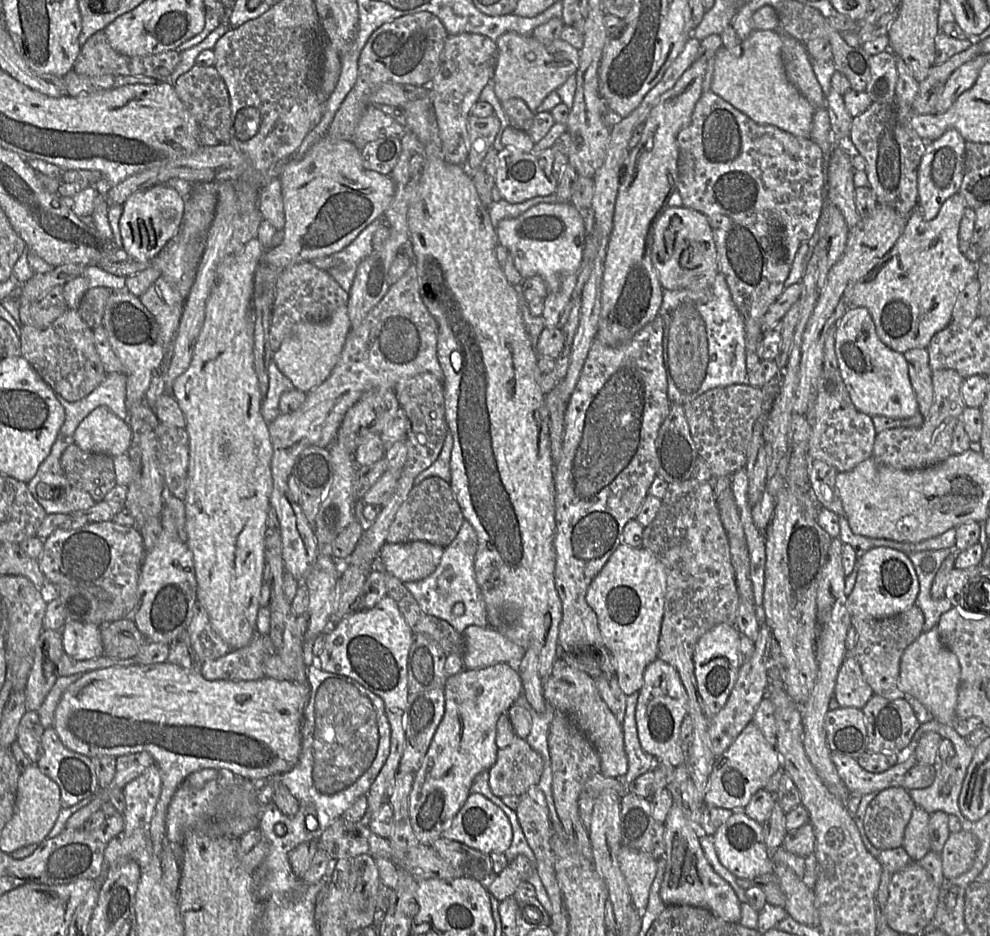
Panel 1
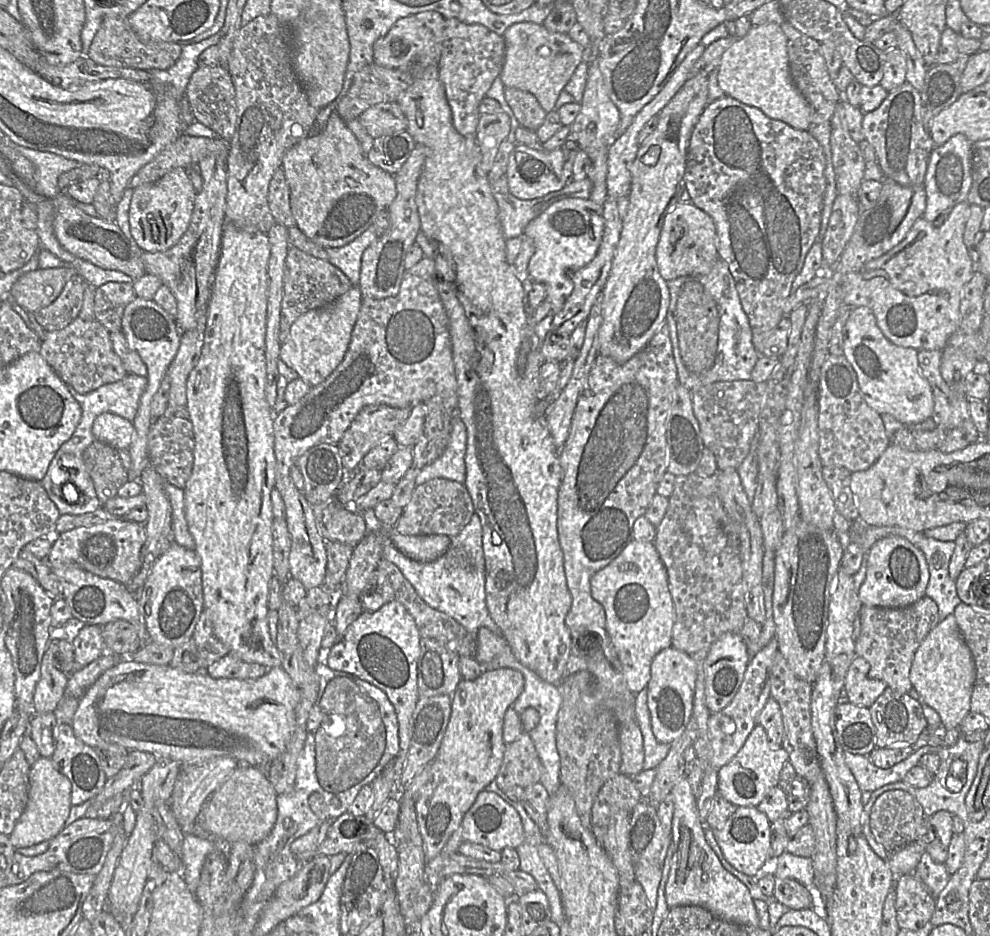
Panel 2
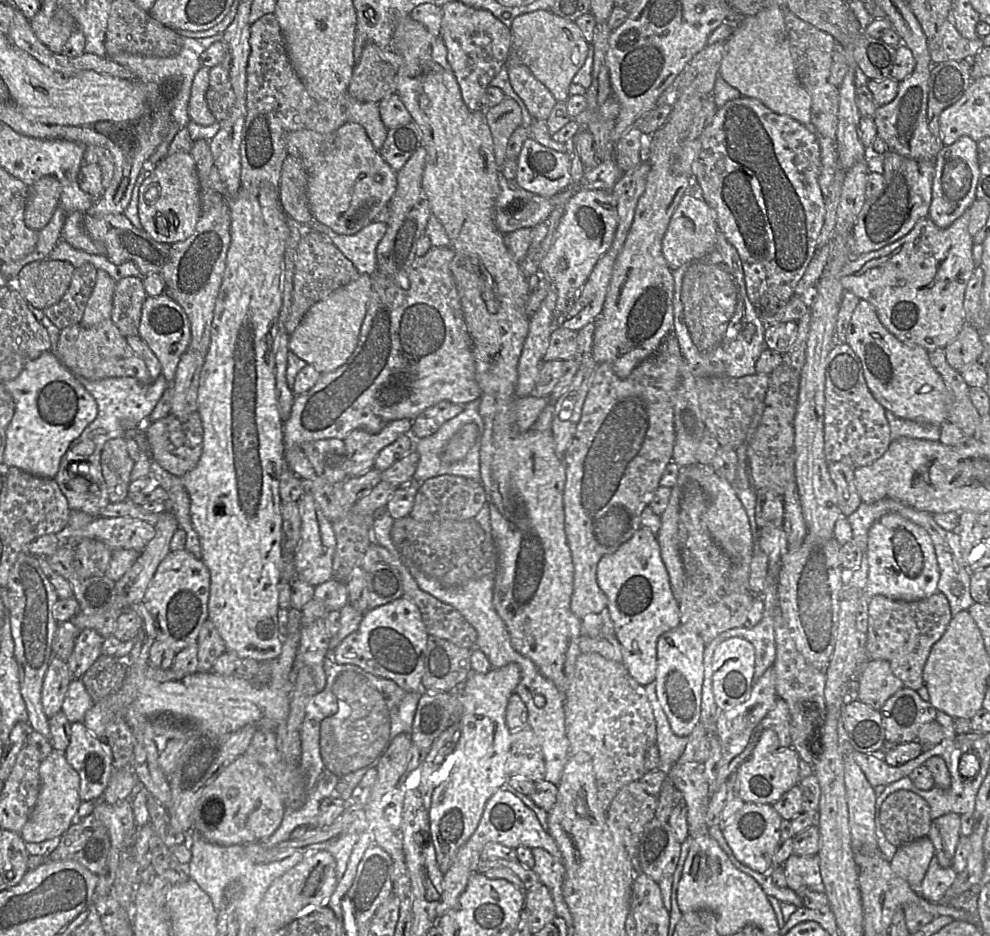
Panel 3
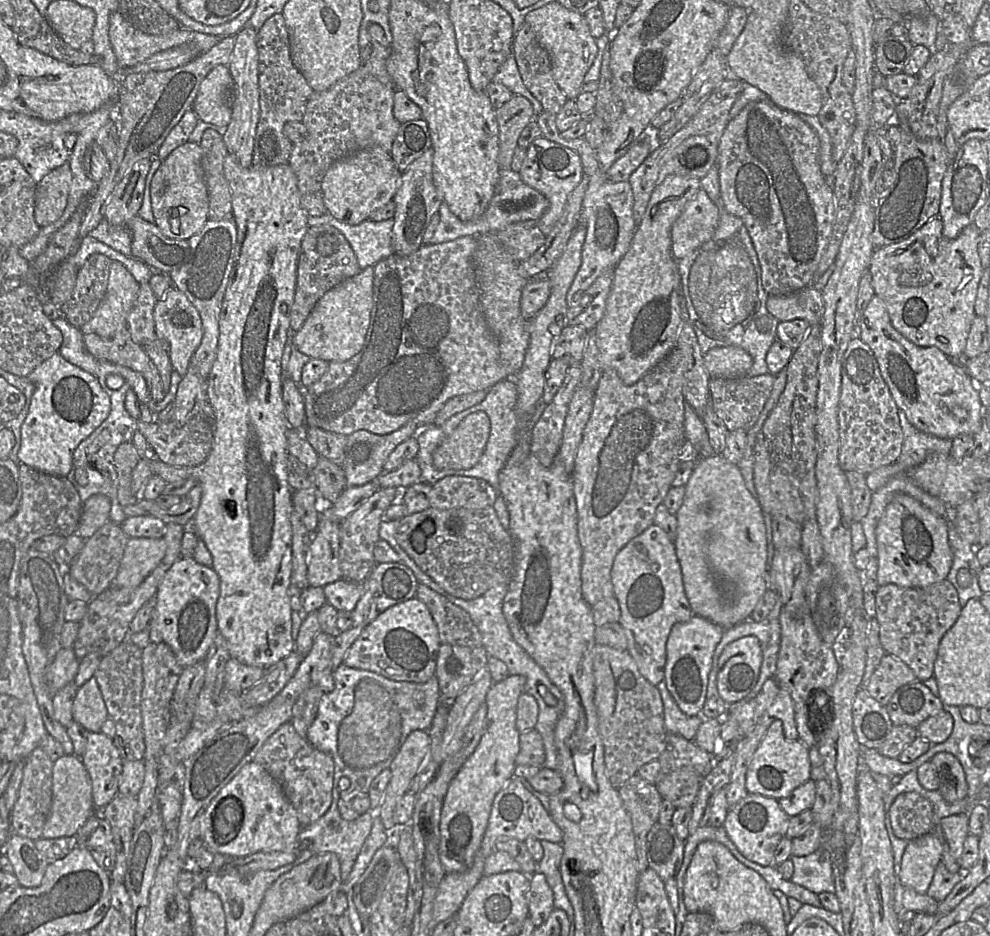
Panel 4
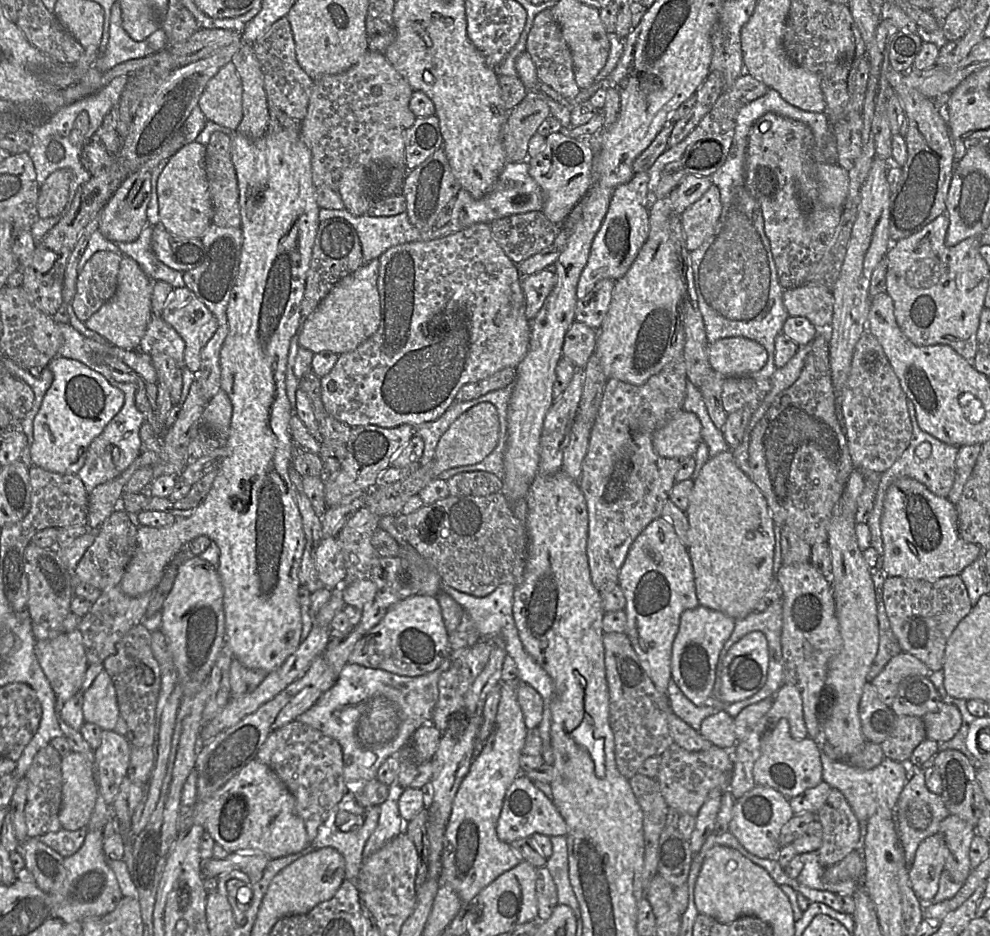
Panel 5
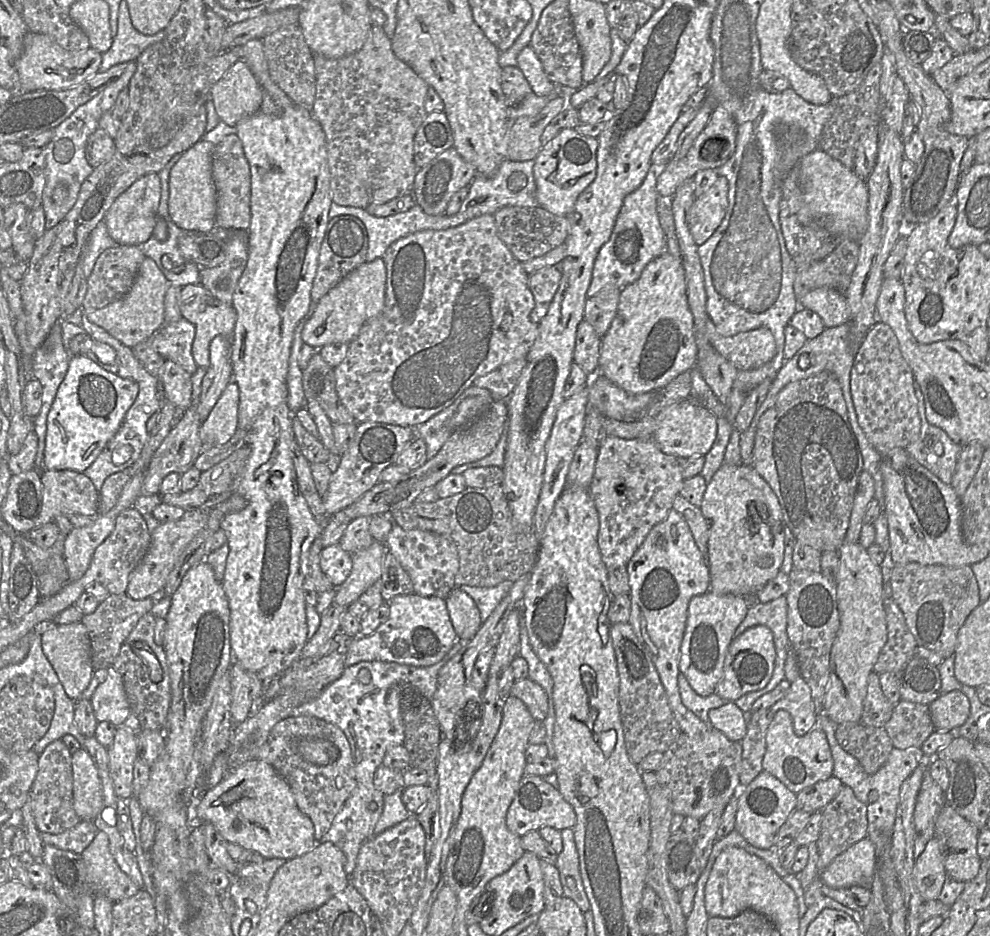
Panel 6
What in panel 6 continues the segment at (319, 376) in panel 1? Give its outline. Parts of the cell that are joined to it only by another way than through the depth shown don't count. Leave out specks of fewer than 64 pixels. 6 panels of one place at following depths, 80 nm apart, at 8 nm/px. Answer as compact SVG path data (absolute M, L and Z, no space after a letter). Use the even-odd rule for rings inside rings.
M383 257L365 262L350 272L320 300L303 329L304 344L321 349L334 343L351 343L362 327L382 312L386 280L387 270Z

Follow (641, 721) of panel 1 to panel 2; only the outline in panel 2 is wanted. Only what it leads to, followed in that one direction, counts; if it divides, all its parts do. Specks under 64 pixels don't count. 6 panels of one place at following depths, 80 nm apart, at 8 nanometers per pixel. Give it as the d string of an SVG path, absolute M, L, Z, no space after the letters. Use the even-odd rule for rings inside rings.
M670 646L654 657L646 690L650 725L659 742L672 744L685 731L692 717L696 679L696 662L687 653Z

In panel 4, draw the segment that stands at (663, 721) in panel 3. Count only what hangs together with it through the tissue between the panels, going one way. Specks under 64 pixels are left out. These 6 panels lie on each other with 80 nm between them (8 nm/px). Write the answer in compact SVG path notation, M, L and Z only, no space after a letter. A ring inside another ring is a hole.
M664 681L656 686L662 697L664 705L664 723L668 734L676 734L687 740L693 740L699 726L705 719L699 714L688 716L683 713L668 692Z

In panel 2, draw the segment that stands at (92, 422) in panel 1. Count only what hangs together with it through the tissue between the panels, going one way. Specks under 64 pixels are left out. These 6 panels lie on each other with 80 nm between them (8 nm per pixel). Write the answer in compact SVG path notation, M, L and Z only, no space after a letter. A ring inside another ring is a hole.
M106 412L95 418L92 433L98 442L106 443L117 450L123 450L131 446L135 429L129 420Z

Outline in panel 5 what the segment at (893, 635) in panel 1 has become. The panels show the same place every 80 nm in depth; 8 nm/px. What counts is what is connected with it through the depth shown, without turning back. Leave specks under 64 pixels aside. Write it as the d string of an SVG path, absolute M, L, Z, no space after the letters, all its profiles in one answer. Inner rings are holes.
M944 576L935 580L886 577L882 585L882 600L901 651L918 658L931 672L941 670L947 640L972 608L960 576Z

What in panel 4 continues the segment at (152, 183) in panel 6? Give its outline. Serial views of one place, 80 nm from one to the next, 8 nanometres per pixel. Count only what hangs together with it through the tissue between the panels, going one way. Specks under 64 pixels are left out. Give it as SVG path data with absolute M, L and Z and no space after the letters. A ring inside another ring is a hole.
M151 159L136 162L116 186L105 207L104 219L112 226L126 227L142 206Z

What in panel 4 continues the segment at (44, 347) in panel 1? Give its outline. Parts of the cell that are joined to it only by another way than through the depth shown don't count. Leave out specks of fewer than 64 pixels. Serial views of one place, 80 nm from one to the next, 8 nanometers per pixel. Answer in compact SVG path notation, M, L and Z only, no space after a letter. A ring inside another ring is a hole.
M87 333L83 336L88 352L95 358L125 366L144 376L154 403L159 403L165 397L162 378L153 362L148 358L142 346L135 344L132 339L105 339L97 334Z

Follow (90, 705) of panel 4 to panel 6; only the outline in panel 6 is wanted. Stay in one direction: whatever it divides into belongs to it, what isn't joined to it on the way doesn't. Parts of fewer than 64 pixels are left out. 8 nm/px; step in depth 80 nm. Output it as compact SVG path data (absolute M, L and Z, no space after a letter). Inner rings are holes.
M113 667L106 670L106 679L94 691L90 704L98 722L120 727L132 713L122 676Z

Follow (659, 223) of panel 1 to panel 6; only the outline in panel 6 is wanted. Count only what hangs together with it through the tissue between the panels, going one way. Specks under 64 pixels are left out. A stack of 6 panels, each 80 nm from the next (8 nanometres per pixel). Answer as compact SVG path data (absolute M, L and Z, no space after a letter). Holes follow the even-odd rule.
M720 176L687 211L687 225L698 246L705 243L720 226L728 207L728 188L728 180Z

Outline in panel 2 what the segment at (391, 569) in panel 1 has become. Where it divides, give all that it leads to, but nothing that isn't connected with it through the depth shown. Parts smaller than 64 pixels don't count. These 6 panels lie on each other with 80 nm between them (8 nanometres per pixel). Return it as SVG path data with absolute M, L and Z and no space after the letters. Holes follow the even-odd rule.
M388 531L396 549L411 560L430 563L444 555L450 547L451 539L446 535L406 536Z

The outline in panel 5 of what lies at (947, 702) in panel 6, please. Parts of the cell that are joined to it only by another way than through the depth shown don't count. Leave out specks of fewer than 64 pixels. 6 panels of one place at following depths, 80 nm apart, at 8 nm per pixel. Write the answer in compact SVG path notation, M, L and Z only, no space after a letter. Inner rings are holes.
M942 703L937 710L923 717L926 736L938 743L951 739L962 724L959 709L948 703Z

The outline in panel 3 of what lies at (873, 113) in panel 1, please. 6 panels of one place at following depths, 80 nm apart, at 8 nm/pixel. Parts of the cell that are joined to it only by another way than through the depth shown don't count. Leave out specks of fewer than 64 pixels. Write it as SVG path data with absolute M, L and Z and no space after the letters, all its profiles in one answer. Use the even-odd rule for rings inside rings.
M931 62L927 70L914 70L899 83L896 97L875 111L872 119L877 128L877 136L884 141L887 151L918 161L934 161L944 147L941 138L931 132L927 119L929 76L933 65Z

